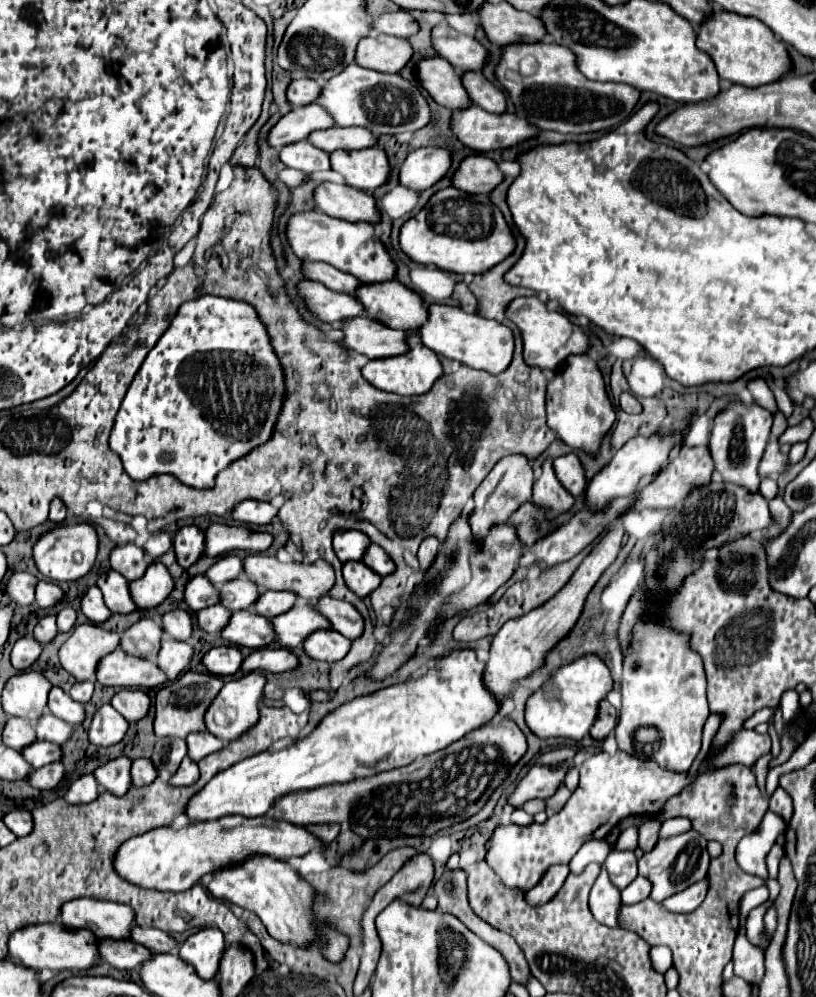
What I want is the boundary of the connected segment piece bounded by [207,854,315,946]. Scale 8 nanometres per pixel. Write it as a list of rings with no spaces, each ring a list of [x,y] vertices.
[[[251,854],[239,864],[213,872],[213,880],[207,888],[215,898],[255,912],[267,932],[281,942],[305,946],[315,938],[315,930],[311,928],[311,886],[283,860],[275,860],[267,854]]]

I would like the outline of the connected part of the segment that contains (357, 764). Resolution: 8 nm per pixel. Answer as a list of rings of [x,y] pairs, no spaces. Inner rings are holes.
[[[453,650],[419,678],[409,678],[373,694],[357,696],[329,712],[321,724],[297,744],[273,754],[255,754],[215,774],[187,802],[185,816],[191,822],[217,820],[231,814],[249,818],[263,816],[269,812],[273,800],[283,794],[371,776],[437,752],[491,722],[499,712],[501,700],[483,684],[483,672],[485,662],[477,658],[475,650]]]

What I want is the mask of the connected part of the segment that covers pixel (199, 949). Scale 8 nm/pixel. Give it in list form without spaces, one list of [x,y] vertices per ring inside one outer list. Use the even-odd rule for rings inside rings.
[[[205,928],[189,936],[181,944],[179,956],[183,962],[193,966],[201,978],[207,980],[207,978],[215,978],[223,950],[225,950],[225,940],[221,930]]]

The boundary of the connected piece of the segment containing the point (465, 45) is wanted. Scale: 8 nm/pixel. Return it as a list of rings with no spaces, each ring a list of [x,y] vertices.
[[[445,20],[433,26],[431,46],[441,58],[451,62],[457,72],[481,70],[487,60],[487,50],[473,36],[457,32]]]

